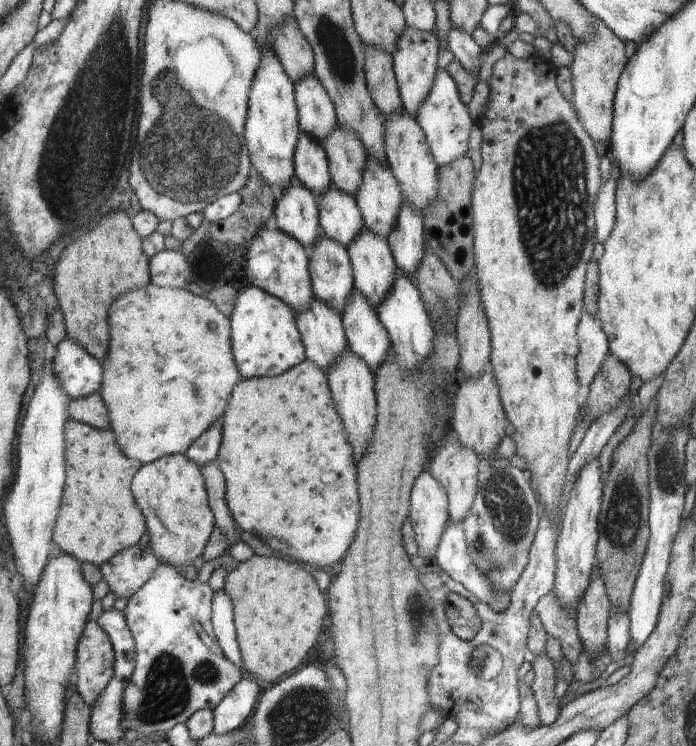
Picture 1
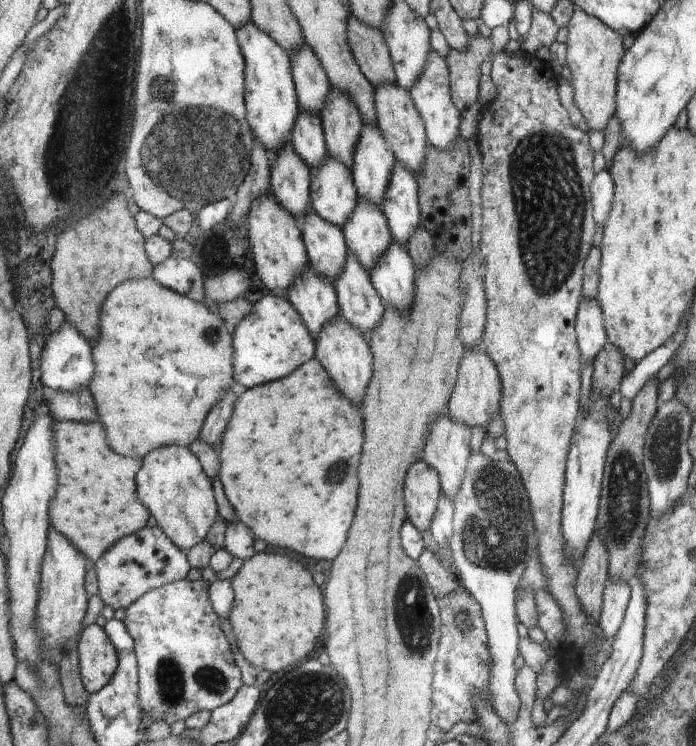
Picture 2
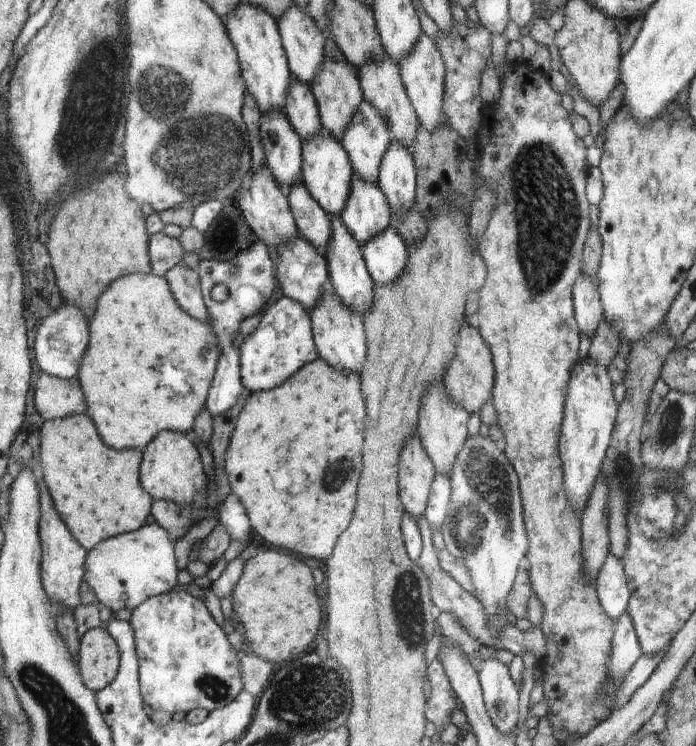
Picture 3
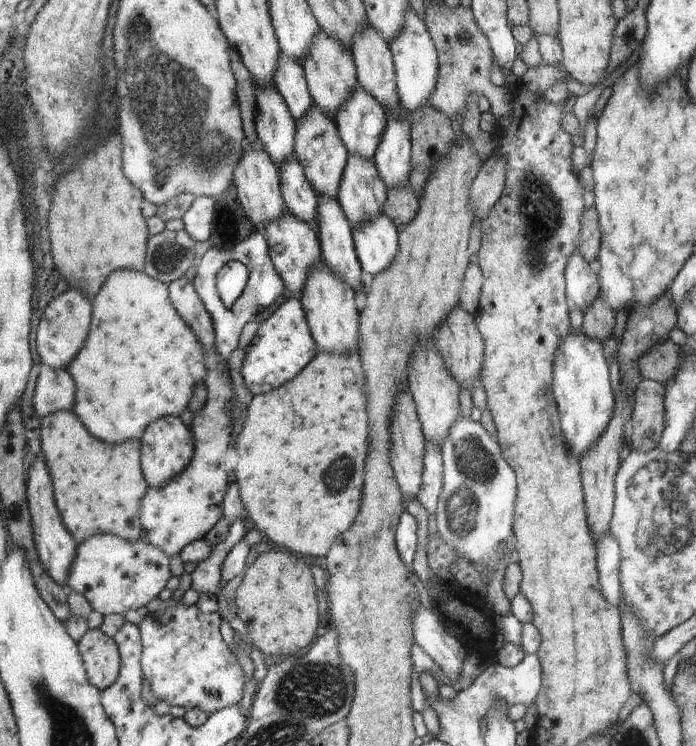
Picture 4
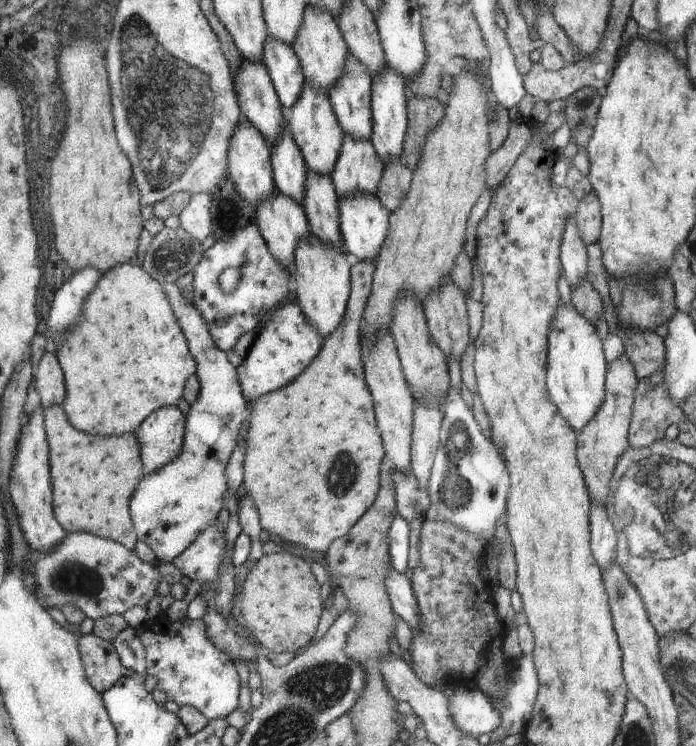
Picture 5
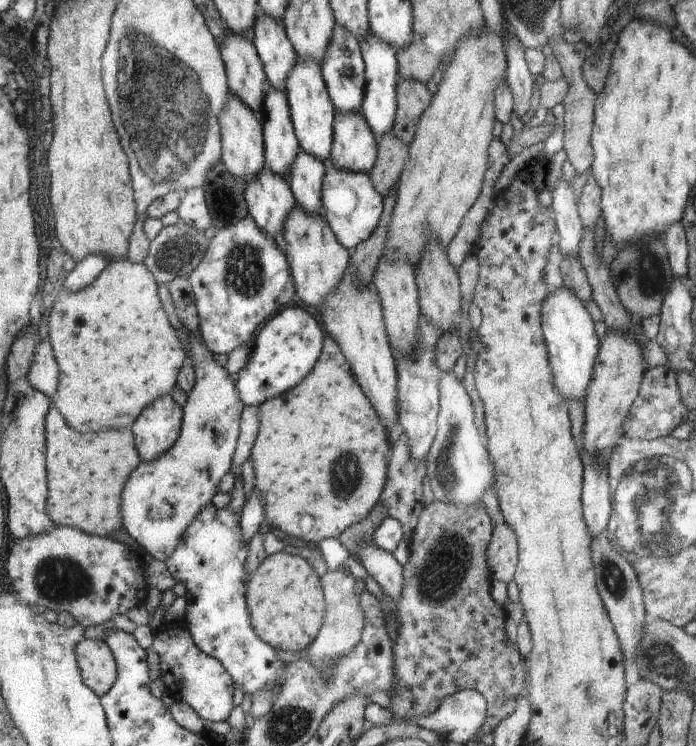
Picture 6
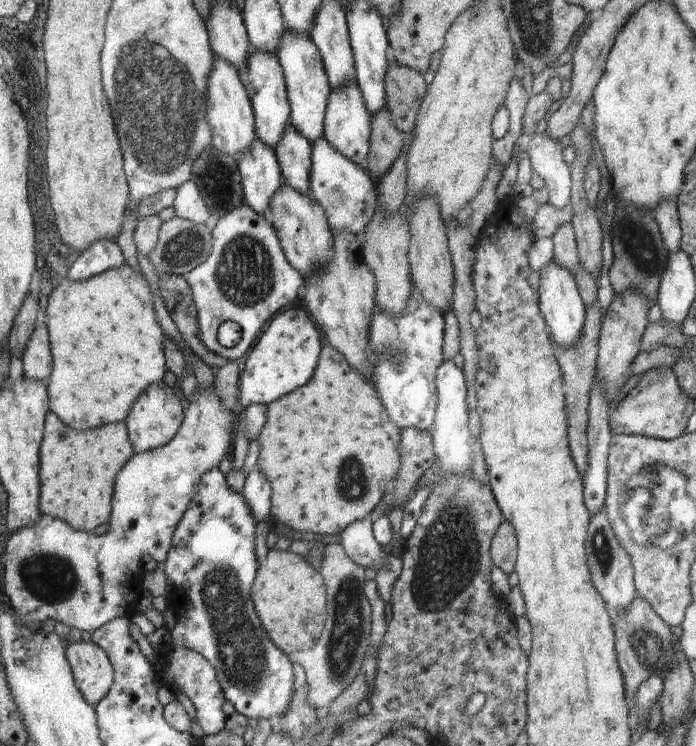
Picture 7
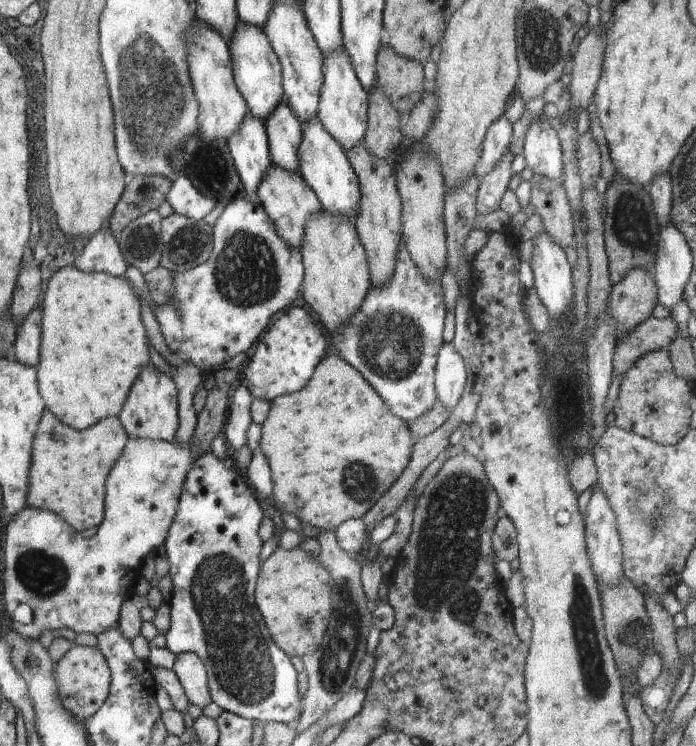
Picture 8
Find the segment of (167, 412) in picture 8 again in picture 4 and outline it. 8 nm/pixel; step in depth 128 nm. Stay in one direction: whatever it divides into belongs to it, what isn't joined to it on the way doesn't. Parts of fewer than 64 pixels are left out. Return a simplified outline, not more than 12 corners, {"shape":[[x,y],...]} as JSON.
{"shape":[[178,416],[154,420],[144,444],[149,488],[180,476],[195,454]]}

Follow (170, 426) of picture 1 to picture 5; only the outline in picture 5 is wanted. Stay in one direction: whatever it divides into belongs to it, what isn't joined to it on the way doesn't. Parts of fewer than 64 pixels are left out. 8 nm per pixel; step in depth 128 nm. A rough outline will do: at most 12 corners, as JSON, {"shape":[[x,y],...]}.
{"shape":[[120,264],[53,352],[80,432],[135,433],[196,372],[160,282]]}

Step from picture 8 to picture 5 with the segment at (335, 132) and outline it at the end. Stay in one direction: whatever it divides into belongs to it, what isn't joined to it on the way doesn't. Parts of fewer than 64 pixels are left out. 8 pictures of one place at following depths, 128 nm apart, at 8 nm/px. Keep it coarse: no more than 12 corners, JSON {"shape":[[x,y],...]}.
{"shape":[[345,135],[337,195],[376,195],[385,167],[370,139]]}

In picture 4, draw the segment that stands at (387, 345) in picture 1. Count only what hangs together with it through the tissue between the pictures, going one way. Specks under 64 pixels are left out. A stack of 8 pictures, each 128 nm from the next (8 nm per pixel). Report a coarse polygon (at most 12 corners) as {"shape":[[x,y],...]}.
{"shape":[[318,195],[324,262],[362,292],[363,267],[337,198]]}

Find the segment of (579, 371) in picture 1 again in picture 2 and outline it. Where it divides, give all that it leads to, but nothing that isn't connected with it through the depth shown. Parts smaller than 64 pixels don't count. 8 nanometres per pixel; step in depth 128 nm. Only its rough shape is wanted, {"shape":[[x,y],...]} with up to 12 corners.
{"shape":[[596,299],[580,300],[575,332],[584,364],[607,342]]}

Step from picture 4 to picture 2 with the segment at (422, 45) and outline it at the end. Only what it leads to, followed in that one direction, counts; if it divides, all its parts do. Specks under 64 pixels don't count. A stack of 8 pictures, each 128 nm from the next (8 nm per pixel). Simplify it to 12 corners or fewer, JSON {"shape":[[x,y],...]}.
{"shape":[[428,54],[410,96],[427,144],[444,150],[460,136],[447,60]]}

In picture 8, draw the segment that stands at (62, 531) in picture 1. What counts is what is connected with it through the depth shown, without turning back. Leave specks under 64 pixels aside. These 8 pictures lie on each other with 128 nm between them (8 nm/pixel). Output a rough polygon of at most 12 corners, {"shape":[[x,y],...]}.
{"shape":[[44,412],[32,508],[99,527],[130,437],[116,417],[76,432]]}

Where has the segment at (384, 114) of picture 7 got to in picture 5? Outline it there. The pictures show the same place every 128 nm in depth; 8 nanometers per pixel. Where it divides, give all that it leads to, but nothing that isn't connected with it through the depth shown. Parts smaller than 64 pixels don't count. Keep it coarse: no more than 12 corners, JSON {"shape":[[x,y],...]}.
{"shape":[[400,158],[382,172],[376,196],[394,212],[412,172]]}

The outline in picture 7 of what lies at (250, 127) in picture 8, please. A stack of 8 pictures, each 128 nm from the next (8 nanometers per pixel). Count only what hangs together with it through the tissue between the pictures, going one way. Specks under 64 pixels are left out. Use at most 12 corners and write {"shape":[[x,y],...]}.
{"shape":[[257,136],[240,154],[245,204],[267,214],[283,171]]}

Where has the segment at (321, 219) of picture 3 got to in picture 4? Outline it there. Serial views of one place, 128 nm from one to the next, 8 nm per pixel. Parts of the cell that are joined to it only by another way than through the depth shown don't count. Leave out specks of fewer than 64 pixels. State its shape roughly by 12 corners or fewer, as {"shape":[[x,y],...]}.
{"shape":[[296,157],[278,166],[284,204],[315,223],[318,194]]}

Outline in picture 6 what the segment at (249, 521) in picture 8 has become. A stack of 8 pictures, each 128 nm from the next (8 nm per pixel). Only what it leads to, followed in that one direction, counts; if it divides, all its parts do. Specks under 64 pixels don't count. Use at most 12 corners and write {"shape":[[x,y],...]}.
{"shape":[[208,508],[166,560],[192,642],[253,696],[283,681],[244,602],[240,515]]}

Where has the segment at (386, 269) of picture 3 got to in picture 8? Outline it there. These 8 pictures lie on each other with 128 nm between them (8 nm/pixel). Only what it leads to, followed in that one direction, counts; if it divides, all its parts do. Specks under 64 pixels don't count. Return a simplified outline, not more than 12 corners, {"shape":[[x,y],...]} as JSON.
{"shape":[[319,116],[303,126],[298,172],[323,210],[356,217],[359,176]]}

